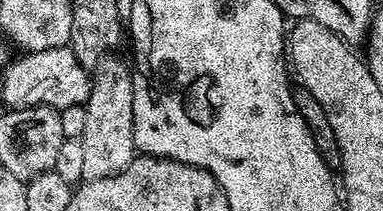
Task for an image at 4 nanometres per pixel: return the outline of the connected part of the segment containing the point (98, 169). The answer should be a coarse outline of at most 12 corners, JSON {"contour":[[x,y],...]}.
{"contour":[[111,54],[92,70],[82,180],[134,161],[134,74]]}

